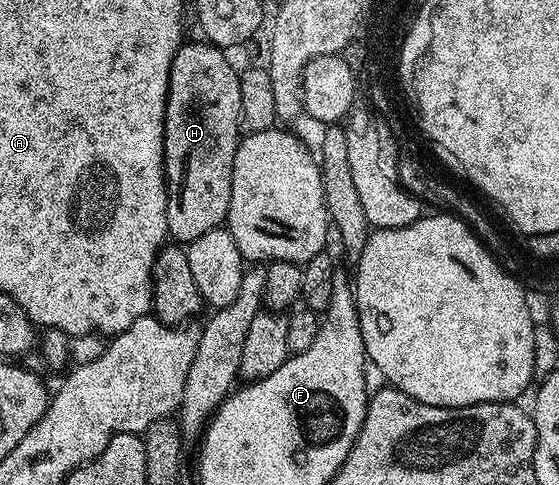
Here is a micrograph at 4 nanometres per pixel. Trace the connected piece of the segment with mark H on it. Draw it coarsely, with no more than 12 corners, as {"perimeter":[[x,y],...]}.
{"perimeter":[[186,41],[165,105],[167,228],[229,217],[238,67]]}

